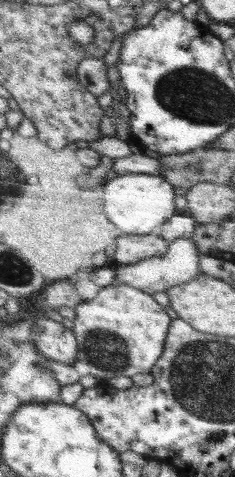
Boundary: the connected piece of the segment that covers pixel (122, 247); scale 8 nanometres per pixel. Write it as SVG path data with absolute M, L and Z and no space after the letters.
M159 232L147 235L127 234L117 241L115 259L119 264L129 265L153 257L163 257L170 250L170 244Z

